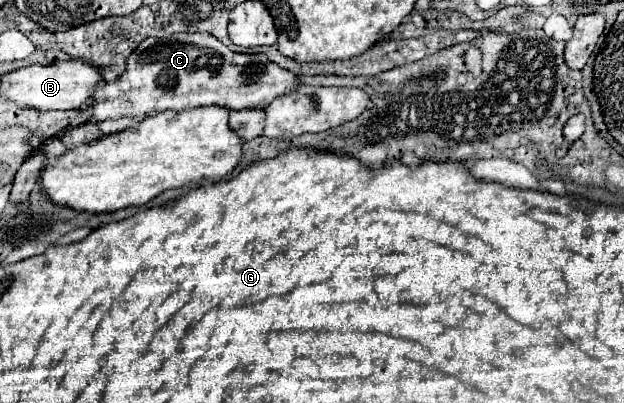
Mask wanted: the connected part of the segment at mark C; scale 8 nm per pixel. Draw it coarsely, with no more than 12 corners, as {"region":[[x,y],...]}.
{"region":[[211,34],[147,38],[93,122],[265,108],[297,88]]}

